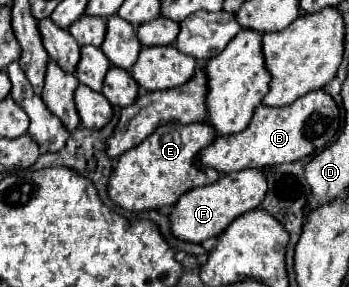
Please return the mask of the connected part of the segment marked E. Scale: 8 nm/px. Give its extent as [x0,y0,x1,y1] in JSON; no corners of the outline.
[109,122,221,210]

